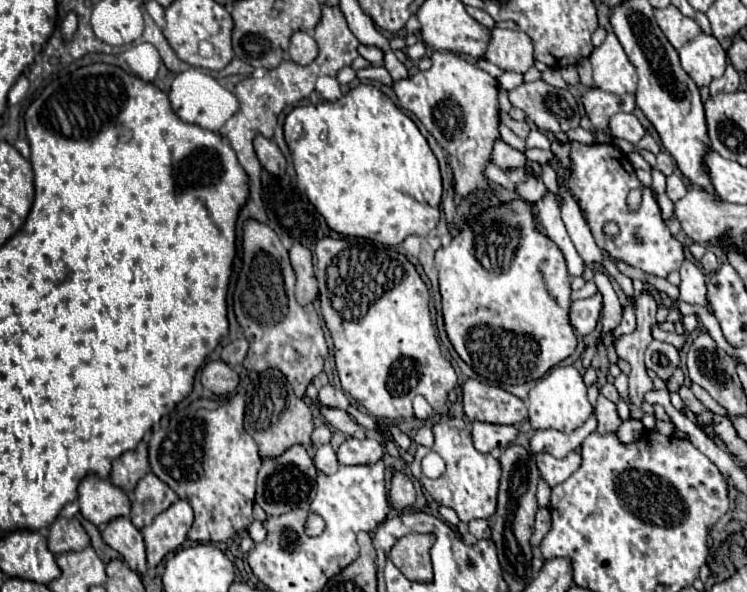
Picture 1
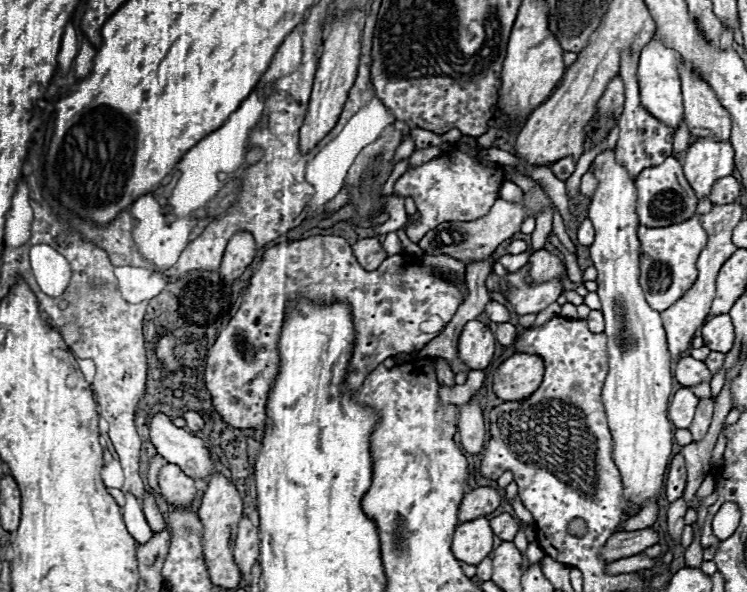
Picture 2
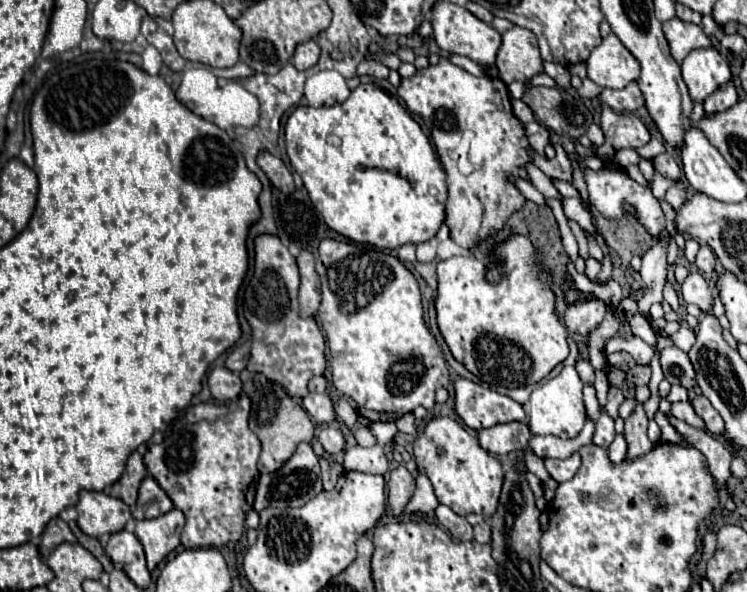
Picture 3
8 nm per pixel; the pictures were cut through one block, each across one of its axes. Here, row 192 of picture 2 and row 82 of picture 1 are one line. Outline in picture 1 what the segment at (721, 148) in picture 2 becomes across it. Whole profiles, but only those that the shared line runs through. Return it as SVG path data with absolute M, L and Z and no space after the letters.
M700 32L696 38L686 42L680 50L682 68L698 84L706 86L710 80L720 78L726 68L726 50L712 34Z

